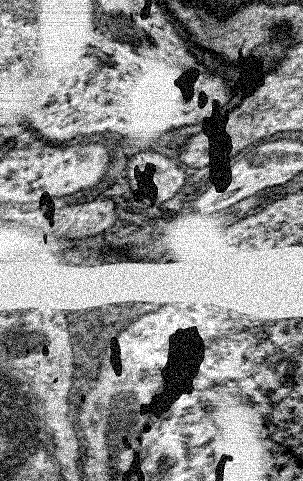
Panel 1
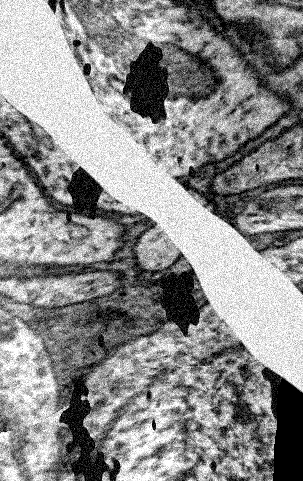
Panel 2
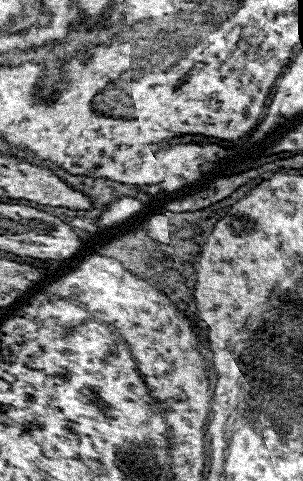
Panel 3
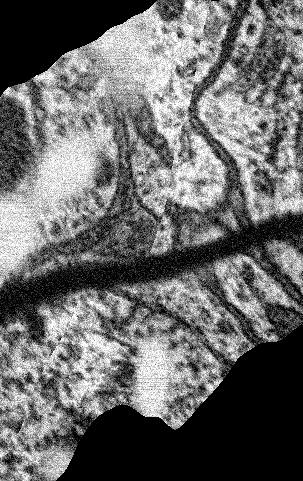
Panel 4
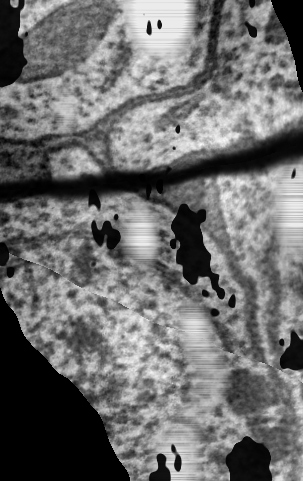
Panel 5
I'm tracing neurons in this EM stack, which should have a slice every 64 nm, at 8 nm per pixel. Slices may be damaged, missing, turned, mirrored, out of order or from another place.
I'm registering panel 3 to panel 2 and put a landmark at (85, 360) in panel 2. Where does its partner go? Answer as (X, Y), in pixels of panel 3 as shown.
(185, 305)

